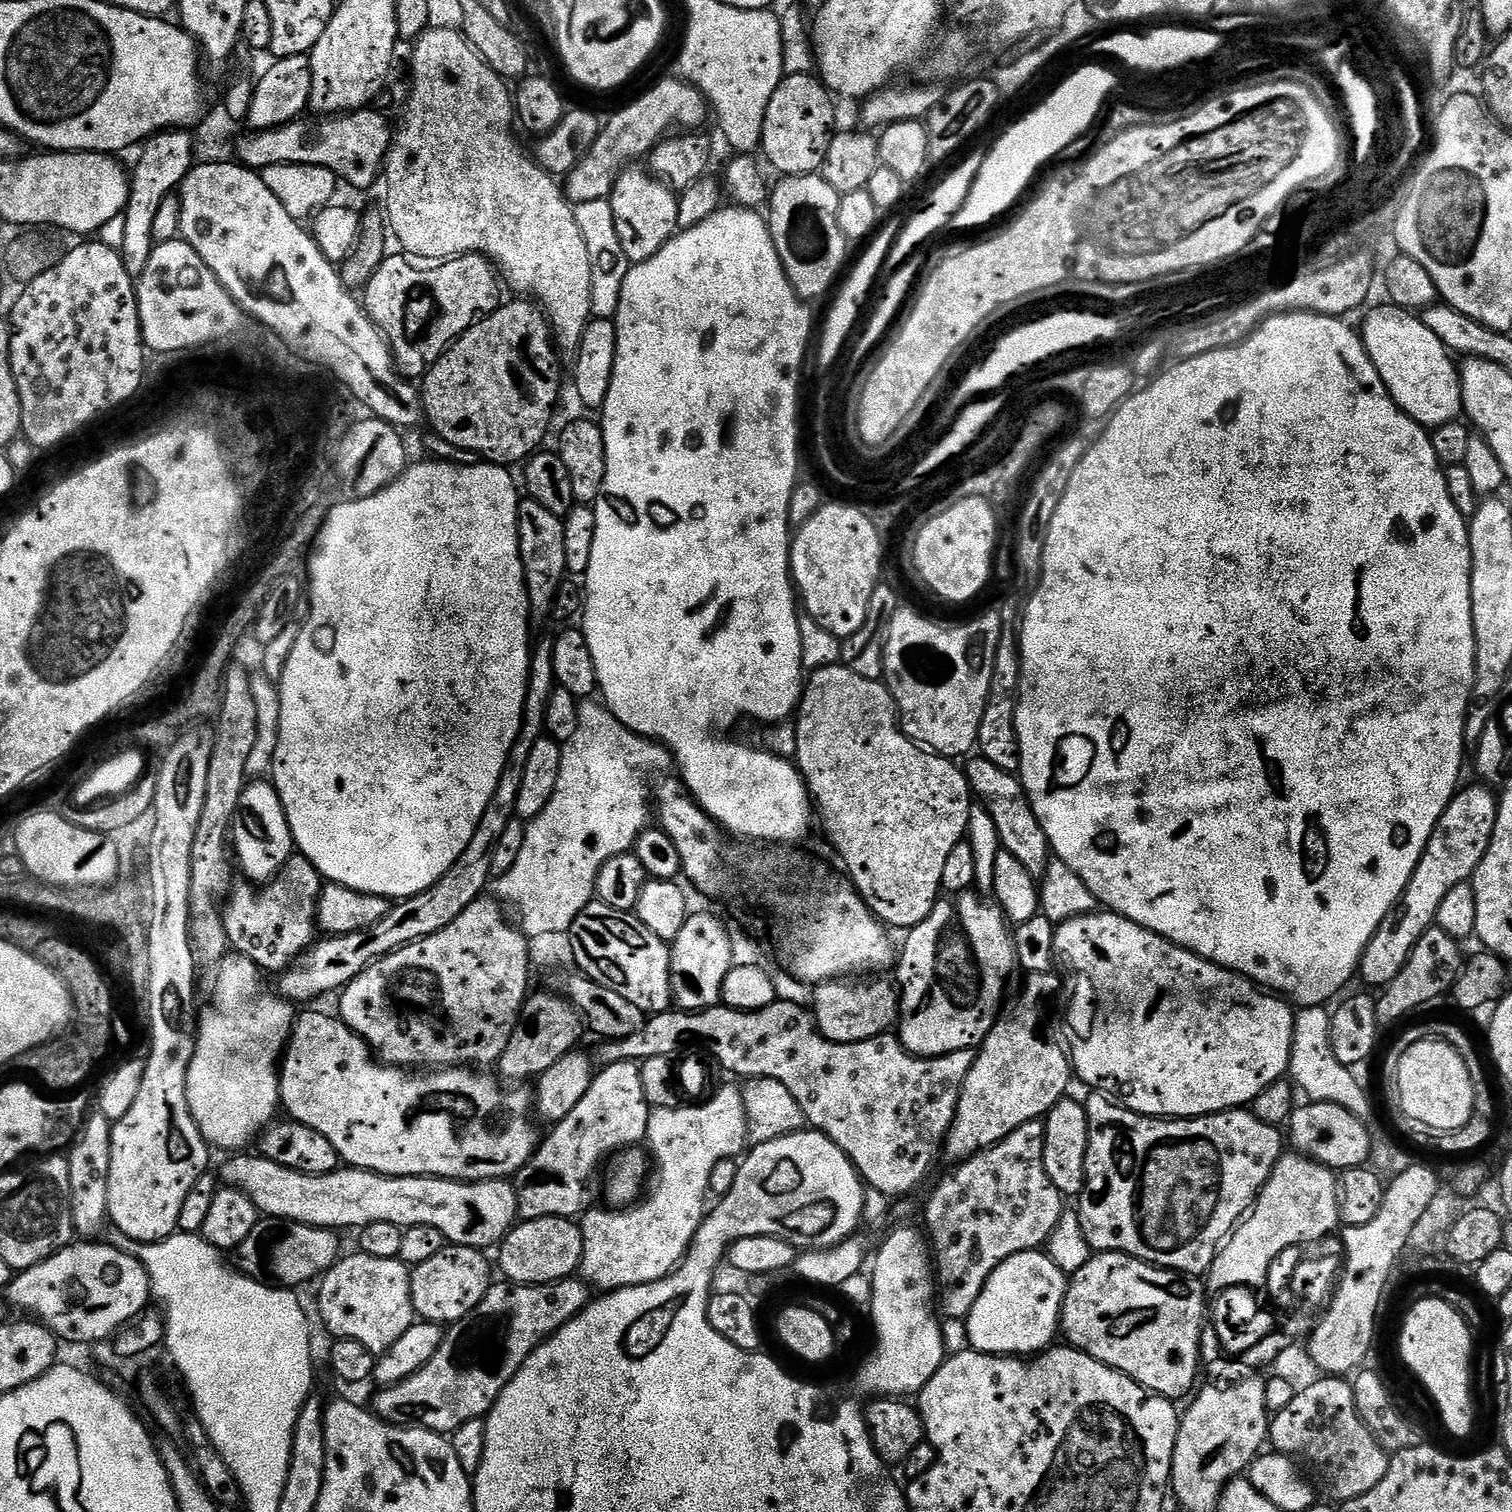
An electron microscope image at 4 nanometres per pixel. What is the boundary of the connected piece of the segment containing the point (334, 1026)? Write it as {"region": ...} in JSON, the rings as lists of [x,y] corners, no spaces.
{"region":[[[304,1012],[295,1017],[292,1035],[288,1037],[286,1051],[278,1068],[280,1077],[280,1103],[283,1111],[291,1119],[302,1122],[318,1134],[323,1134],[338,1150],[341,1161],[354,1168],[364,1168],[367,1172],[378,1172],[382,1176],[439,1176],[442,1180],[502,1180],[515,1177],[516,1171],[532,1157],[538,1147],[538,1135],[532,1120],[528,1117],[534,1108],[534,1100],[529,1089],[524,1086],[505,1086],[495,1075],[487,1076],[487,1071],[473,1070],[468,1066],[441,1066],[435,1070],[405,1070],[377,1062],[370,1055],[370,1049],[355,1032],[351,1032],[344,1021],[324,1012]]]}

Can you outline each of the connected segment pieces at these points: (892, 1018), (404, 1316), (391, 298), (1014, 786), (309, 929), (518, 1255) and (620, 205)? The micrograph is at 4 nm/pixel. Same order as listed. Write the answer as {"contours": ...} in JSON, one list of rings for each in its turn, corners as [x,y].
{"contours":[[[[837,978],[815,985],[810,1012],[820,1035],[839,1044],[862,1042],[885,1035],[891,1029],[888,1027],[897,1023],[897,989],[884,980],[868,979],[872,978]]],[[[363,1254],[355,1255],[345,1255],[323,1273],[322,1279],[319,1281],[319,1284],[321,1283],[320,1316],[324,1319],[325,1326],[333,1332],[331,1334],[333,1337],[362,1342],[362,1346],[366,1346],[366,1350],[370,1350],[374,1354],[381,1354],[393,1346],[398,1338],[402,1338],[402,1334],[406,1334],[406,1330],[410,1330],[410,1326],[417,1319],[410,1294],[412,1273],[409,1265],[403,1264],[398,1258],[387,1260]]],[[[475,254],[454,256],[451,260],[441,260],[431,266],[420,266],[424,268],[415,268],[414,265],[407,264],[412,262],[405,259],[403,255],[400,256],[385,255],[378,270],[369,278],[363,289],[365,292],[364,296],[362,295],[362,303],[368,317],[373,320],[387,340],[396,371],[405,378],[420,378],[463,332],[476,323],[478,318],[496,311],[498,273],[487,256]]],[[[979,754],[973,755],[968,762],[969,764],[963,765],[962,768],[964,777],[968,780],[968,787],[972,789],[973,797],[983,804],[990,818],[994,820],[1001,849],[1014,854],[1014,858],[1018,858],[1018,862],[1026,866],[1026,870],[1033,878],[1039,877],[1050,859],[1050,849],[1046,834],[1038,818],[1034,818],[1034,810],[1030,806],[1027,794],[1024,793],[1023,786],[1020,785],[1019,775],[998,770],[994,762],[990,762],[985,756]]],[[[294,854],[261,887],[264,888],[261,892],[251,883],[238,884],[227,893],[222,904],[222,919],[229,945],[239,955],[253,960],[256,967],[265,973],[279,974],[301,952],[311,948],[317,939],[316,901],[320,897],[322,877],[305,856]]],[[[547,1216],[517,1223],[498,1245],[500,1268],[504,1271],[503,1279],[513,1284],[553,1284],[556,1280],[569,1279],[580,1267],[583,1245],[580,1225],[575,1219],[566,1216]]],[[[629,166],[620,172],[612,186],[610,197],[614,226],[629,265],[641,264],[652,258],[678,231],[677,193],[643,167],[636,167],[640,166]]]]}

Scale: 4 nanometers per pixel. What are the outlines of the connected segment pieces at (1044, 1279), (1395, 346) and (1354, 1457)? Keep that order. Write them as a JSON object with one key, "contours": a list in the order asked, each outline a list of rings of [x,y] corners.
{"contours":[[[[1043,1251],[1023,1252],[1006,1258],[992,1271],[990,1278],[982,1286],[982,1294],[978,1294],[974,1306],[968,1312],[968,1344],[975,1351],[989,1352],[992,1356],[1028,1358],[1045,1351],[1055,1341],[1052,1339],[1058,1336],[1060,1311],[1064,1305],[1068,1282],[1066,1273]]],[[[1384,302],[1381,308],[1372,308],[1365,314],[1362,339],[1386,390],[1414,422],[1431,430],[1461,415],[1464,399],[1457,361],[1438,334],[1426,330],[1419,315]]],[[[1336,1374],[1320,1379],[1324,1380],[1301,1387],[1290,1406],[1271,1417],[1268,1440],[1279,1455],[1290,1456],[1303,1467],[1305,1464],[1313,1468],[1328,1487],[1333,1501],[1353,1500],[1366,1494],[1366,1490],[1374,1490],[1374,1486],[1386,1478],[1390,1456],[1362,1422],[1351,1383]]]]}

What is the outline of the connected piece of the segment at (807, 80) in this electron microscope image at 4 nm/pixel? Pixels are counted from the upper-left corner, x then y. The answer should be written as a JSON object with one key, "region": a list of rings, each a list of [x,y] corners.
{"region":[[[785,75],[764,111],[760,148],[780,176],[811,176],[824,166],[836,124],[833,93],[815,75]]]}

